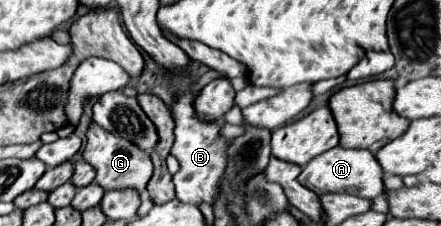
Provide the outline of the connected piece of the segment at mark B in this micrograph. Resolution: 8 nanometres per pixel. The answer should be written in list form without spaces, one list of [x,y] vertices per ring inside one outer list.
[[[182,93],[178,101],[170,107],[176,123],[176,143],[172,147],[172,155],[178,157],[180,161],[180,171],[174,175],[174,185],[176,185],[176,197],[184,203],[194,203],[200,205],[202,201],[212,203],[214,201],[214,191],[218,189],[218,175],[222,175],[226,167],[226,145],[228,139],[218,139],[218,123],[202,123],[194,115],[192,107],[192,95]]]

